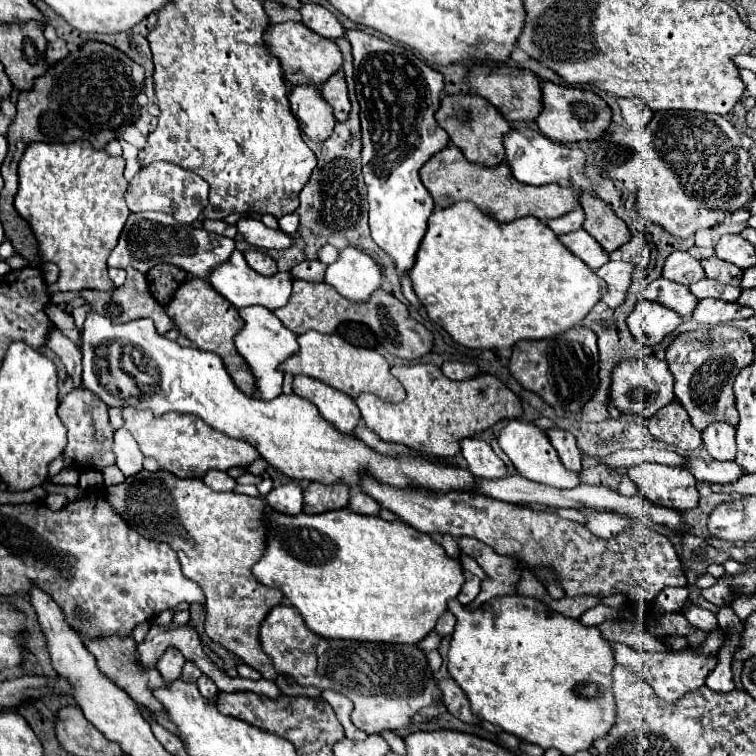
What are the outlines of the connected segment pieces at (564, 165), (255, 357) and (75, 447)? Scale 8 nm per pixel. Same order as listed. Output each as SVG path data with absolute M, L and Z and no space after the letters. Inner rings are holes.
M511 129L505 139L503 139L505 151L507 151L507 165L511 167L511 173L517 181L523 181L525 185L547 185L547 183L557 183L557 185L573 185L571 171L577 171L585 175L585 153L577 147L569 147L563 143L553 143L547 137L543 137L537 131L523 129L515 131Z
M243 307L239 309L241 319L247 323L247 329L243 329L235 337L235 347L239 355L247 361L251 367L255 379L257 379L257 389L261 399L275 399L281 393L283 385L283 373L279 371L279 363L289 359L293 353L297 353L297 335L291 333L283 323L277 321L277 317L263 307Z
M73 389L63 397L59 403L59 419L67 427L67 447L63 449L63 461L67 469L75 471L103 471L107 465L115 463L115 455L111 451L113 445L113 429L107 419L107 405L99 401L91 391L87 389Z

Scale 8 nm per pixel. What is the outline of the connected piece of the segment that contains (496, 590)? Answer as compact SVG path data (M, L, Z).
M457 537L455 541L457 541L461 553L475 559L489 577L489 581L481 583L481 592L477 595L477 599L466 606L469 610L474 610L481 603L485 603L493 597L499 597L499 595L515 595L519 573L521 573L519 563L515 563L513 559L507 559L505 555L497 555L489 545L481 543L477 539Z

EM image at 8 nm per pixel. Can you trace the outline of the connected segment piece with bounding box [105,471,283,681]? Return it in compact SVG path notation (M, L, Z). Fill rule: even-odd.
M139 471L137 475L127 477L119 485L105 487L105 497L111 503L111 507L115 509L115 513L119 513L123 517L123 521L131 529L135 529L141 537L169 543L175 549L175 553L179 555L179 561L181 561L183 575L187 579L195 581L205 593L205 603L203 603L205 623L203 623L203 627L205 627L205 633L209 635L209 639L223 645L237 657L241 657L247 665L257 669L263 675L263 679L275 681L277 673L275 673L269 657L265 657L265 653L259 649L257 633L259 633L259 625L265 619L265 615L275 605L281 603L283 595L279 593L279 589L265 587L263 583L255 581L255 577L251 577L251 565L255 561L259 561L259 557L263 553L263 545L265 545L265 525L263 525L263 513L267 509L265 501L261 497L249 497L249 495L233 493L233 491L217 493L217 491L209 489L203 483L203 479L179 479L167 471L153 471L153 473Z

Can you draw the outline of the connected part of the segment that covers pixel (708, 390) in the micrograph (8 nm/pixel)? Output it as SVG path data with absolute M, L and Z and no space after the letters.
M727 323L681 333L667 347L667 363L675 377L675 399L685 405L691 423L699 431L713 421L729 421L731 425L737 425L733 381L751 361L753 343L749 333Z

